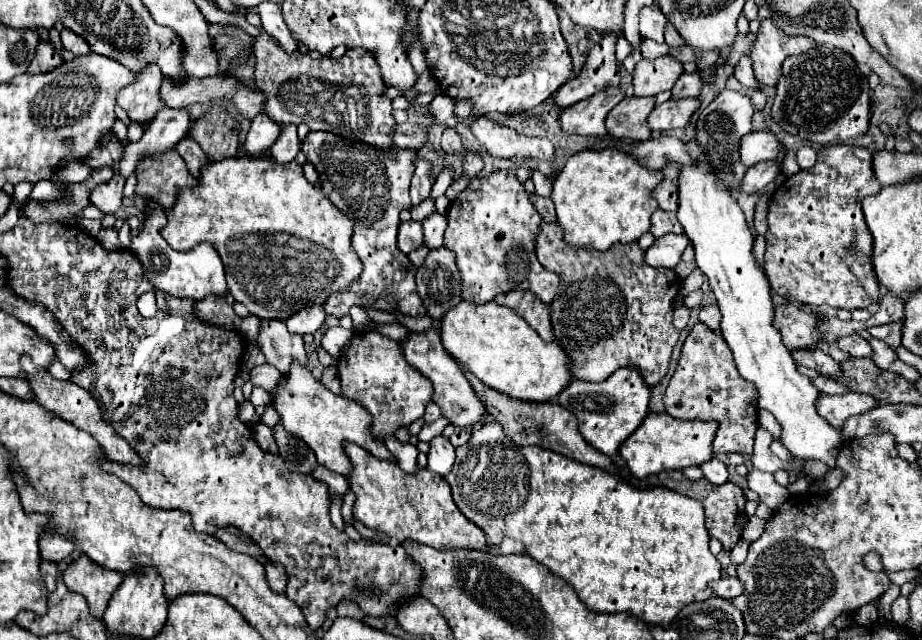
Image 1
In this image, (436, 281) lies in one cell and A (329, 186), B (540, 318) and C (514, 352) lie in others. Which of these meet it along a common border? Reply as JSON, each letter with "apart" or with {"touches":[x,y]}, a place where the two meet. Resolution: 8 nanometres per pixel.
{"A":{"touches":[417,292]},"B":"apart","C":{"touches":[448,310]}}

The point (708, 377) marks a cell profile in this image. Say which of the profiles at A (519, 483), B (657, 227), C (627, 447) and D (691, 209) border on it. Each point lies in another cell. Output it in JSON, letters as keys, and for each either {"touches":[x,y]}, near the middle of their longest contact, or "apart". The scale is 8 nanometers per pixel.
{"A":"apart","B":"apart","C":{"touches":[701,420]},"D":{"touches":[737,369]}}

